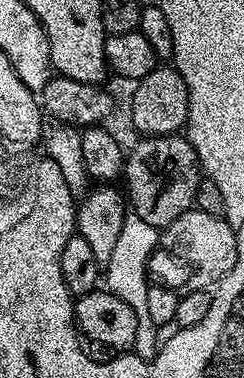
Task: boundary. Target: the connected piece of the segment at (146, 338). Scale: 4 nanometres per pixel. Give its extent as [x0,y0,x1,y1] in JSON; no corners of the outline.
[105,213,159,362]

